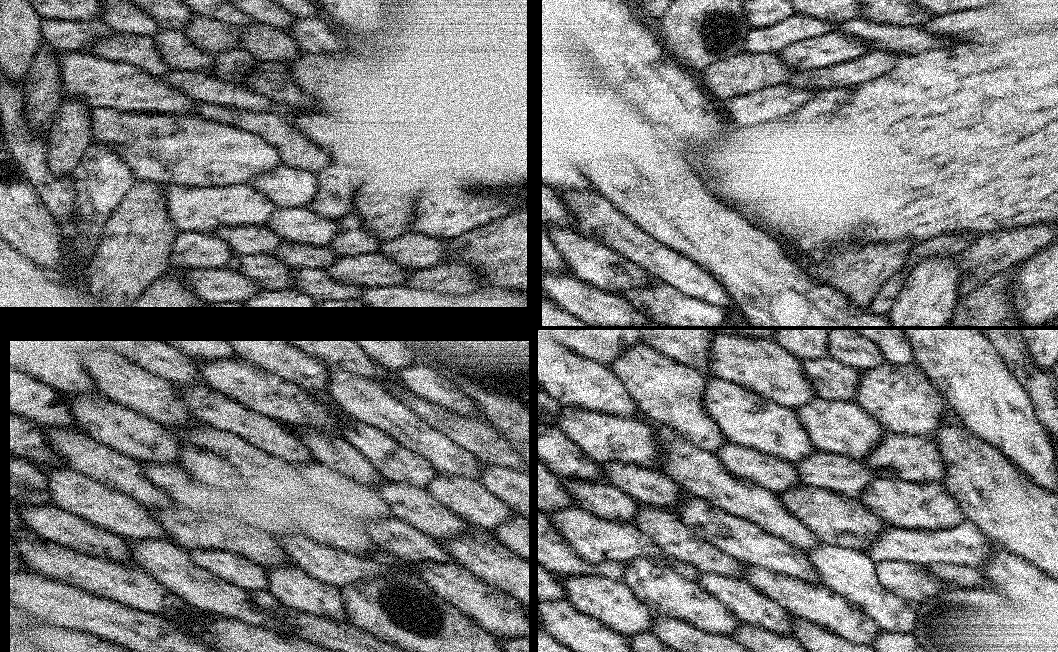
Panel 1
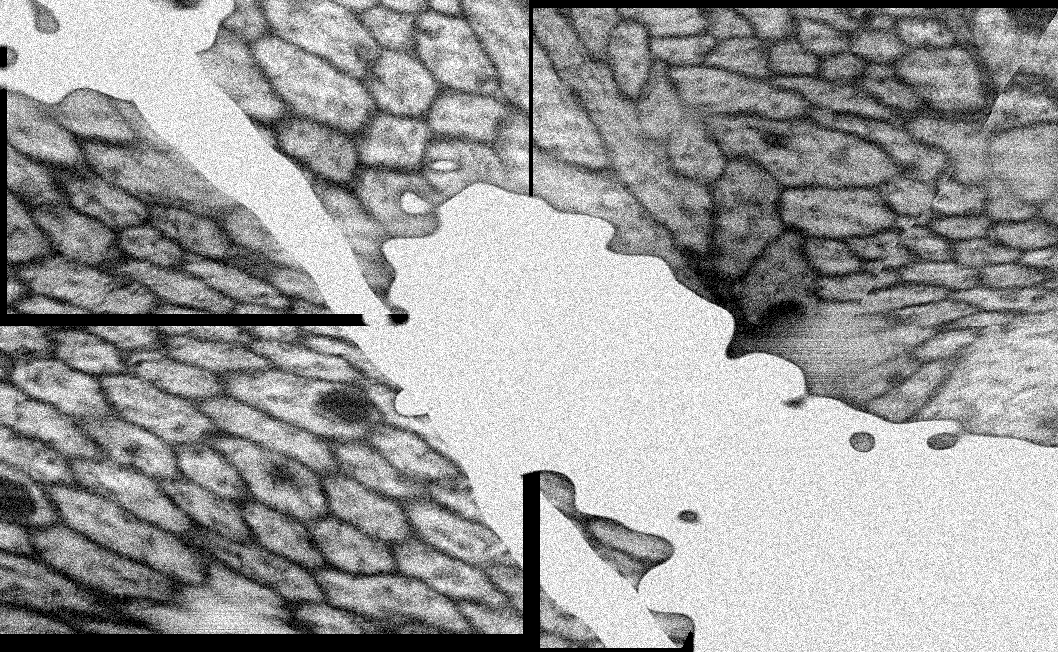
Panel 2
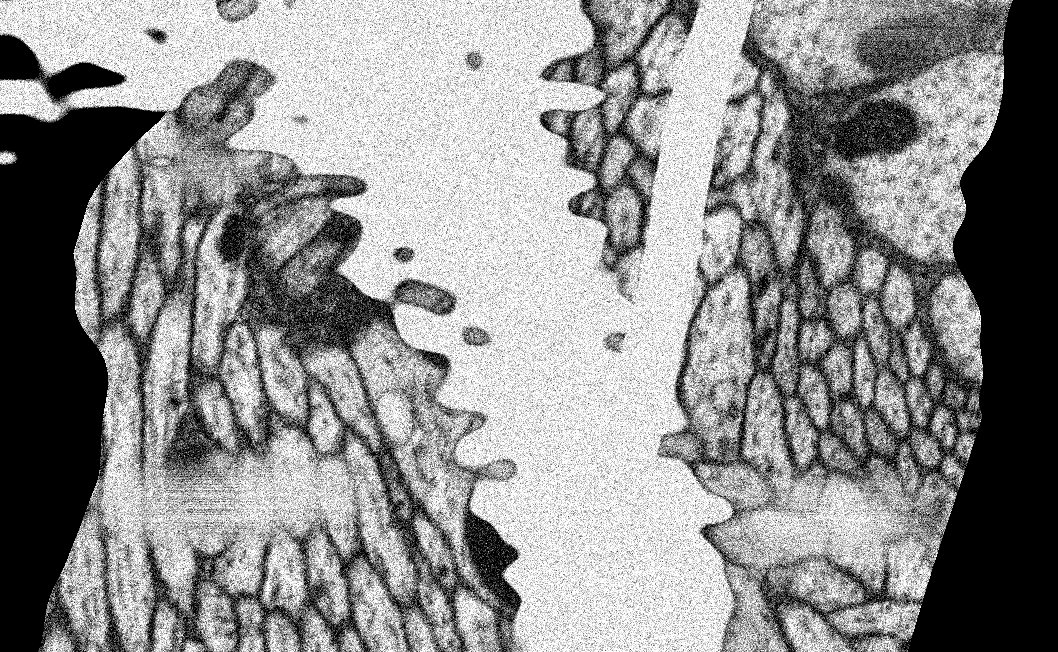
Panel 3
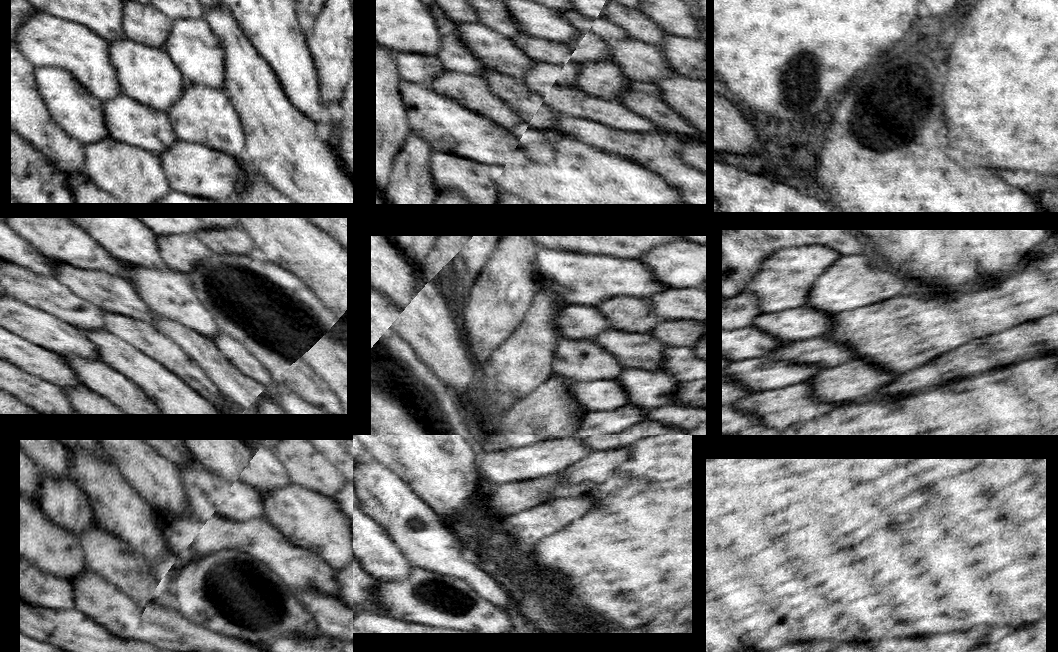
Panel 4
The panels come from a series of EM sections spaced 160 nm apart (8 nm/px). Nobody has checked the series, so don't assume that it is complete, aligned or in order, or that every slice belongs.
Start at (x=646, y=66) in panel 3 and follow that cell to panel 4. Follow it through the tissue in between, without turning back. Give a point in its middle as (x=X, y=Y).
(x=848, y=285)

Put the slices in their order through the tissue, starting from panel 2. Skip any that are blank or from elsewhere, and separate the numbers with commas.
2, 1, 4, 3

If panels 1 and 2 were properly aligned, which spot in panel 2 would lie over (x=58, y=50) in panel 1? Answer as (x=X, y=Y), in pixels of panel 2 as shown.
(x=632, y=59)

